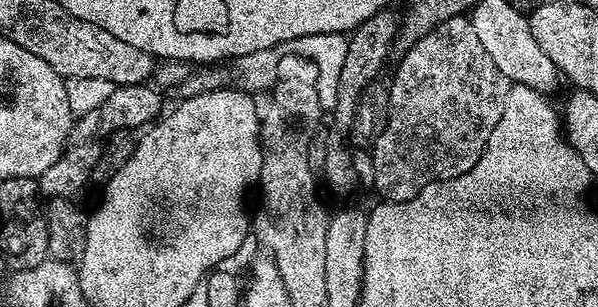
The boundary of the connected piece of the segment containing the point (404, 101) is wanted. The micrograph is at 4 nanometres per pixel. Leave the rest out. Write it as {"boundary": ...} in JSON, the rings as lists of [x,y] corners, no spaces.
{"boundary":[[[465,16],[439,24],[404,53],[393,83],[387,86],[389,119],[371,147],[373,182],[386,202],[406,202],[427,188],[427,184],[463,176],[463,172],[475,168],[491,140],[491,132],[495,132],[495,124],[499,124],[499,116],[503,116],[503,104],[507,104],[511,85],[509,78],[495,68],[495,60],[487,56],[479,36],[475,36],[472,21]]]}

